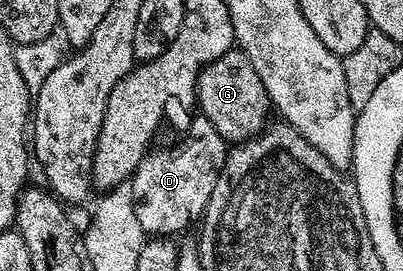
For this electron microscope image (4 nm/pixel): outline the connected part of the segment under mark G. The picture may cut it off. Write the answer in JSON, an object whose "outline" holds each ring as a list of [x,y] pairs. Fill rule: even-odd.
{"outline":[[[240,48],[228,50],[219,60],[208,62],[197,77],[196,105],[201,105],[200,113],[223,136],[226,143],[246,142],[265,129],[270,121],[271,103],[263,84],[259,80],[259,72],[251,64],[251,60]]]}

